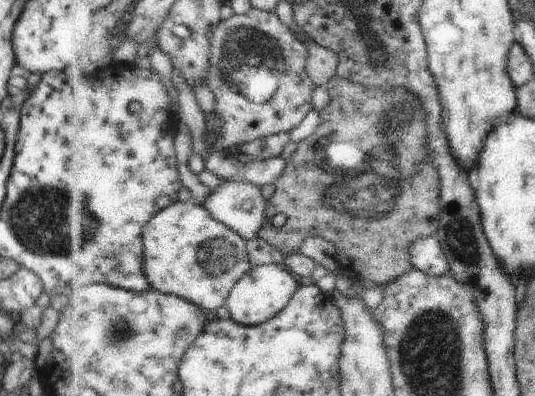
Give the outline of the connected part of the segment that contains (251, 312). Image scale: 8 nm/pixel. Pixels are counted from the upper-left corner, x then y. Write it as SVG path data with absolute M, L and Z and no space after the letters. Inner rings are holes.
M272 264L253 267L252 271L234 287L228 300L227 306L230 308L232 321L247 326L264 325L278 317L292 303L299 288L296 274L285 266Z

